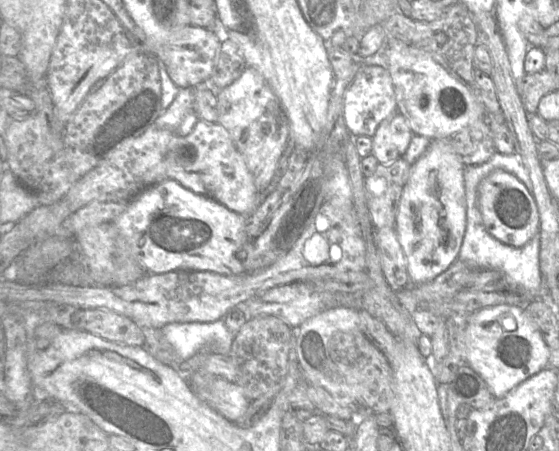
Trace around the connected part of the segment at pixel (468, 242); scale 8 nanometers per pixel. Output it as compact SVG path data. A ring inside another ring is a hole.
M495 152L491 158L479 165L465 165L463 177L466 201L466 229L459 250L458 260L474 269L493 269L502 274L503 280L511 288L526 298L533 298L541 291L541 273L539 268L540 234L533 236L521 247L502 243L491 236L485 229L478 206L478 186L494 170L501 169L516 176L533 195L533 185L523 160L516 152L504 155Z

